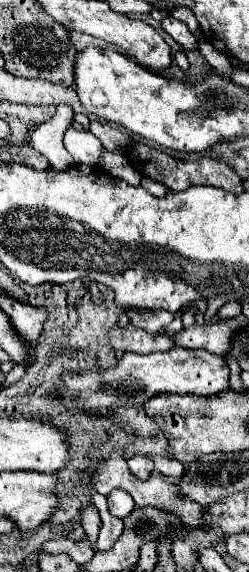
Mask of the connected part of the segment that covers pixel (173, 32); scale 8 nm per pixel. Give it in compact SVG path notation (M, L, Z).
M165 16L165 20L161 22L161 26L163 26L163 30L165 30L181 48L185 48L185 50L197 50L197 40L195 40L195 36L189 32L189 28L187 28L183 22L175 20L173 16Z

